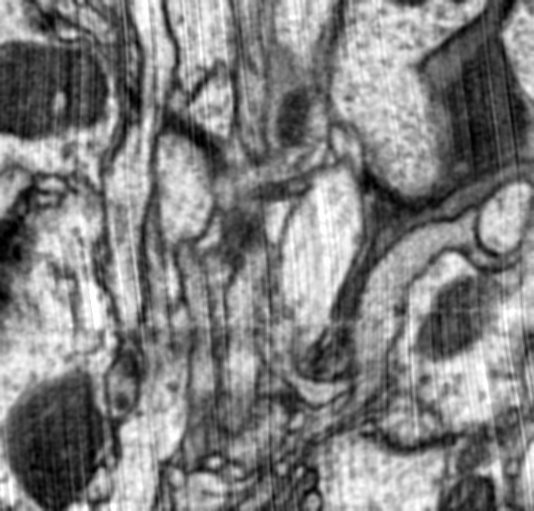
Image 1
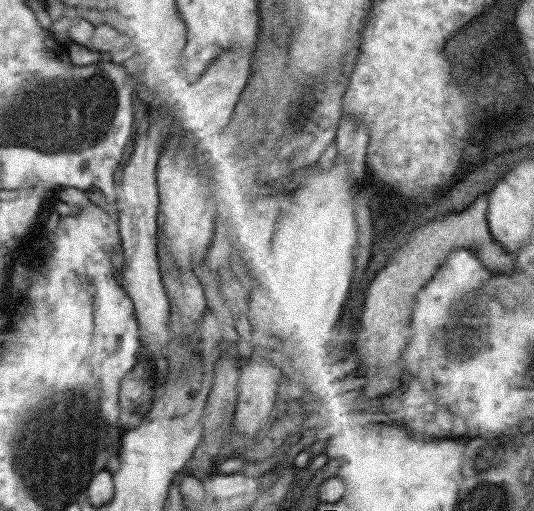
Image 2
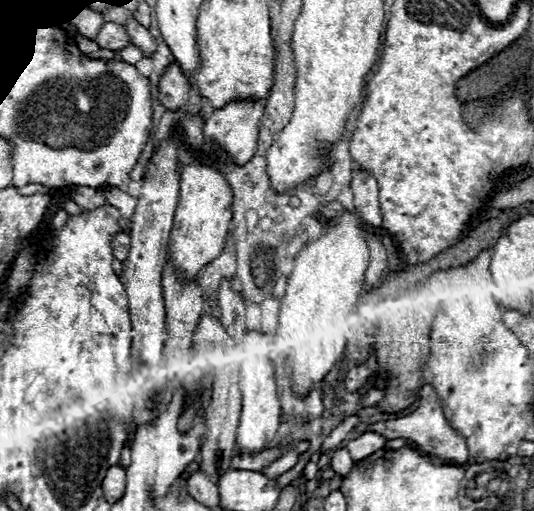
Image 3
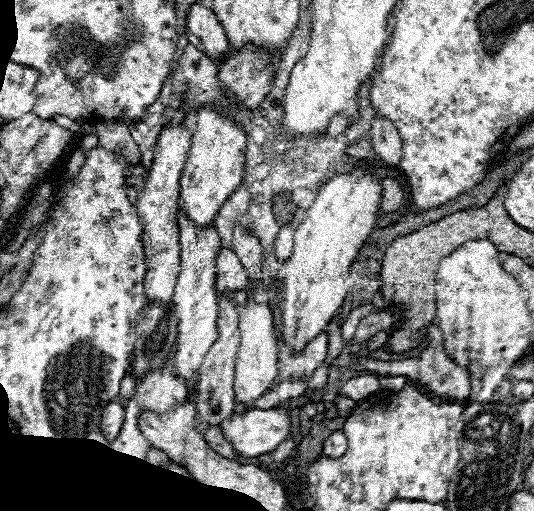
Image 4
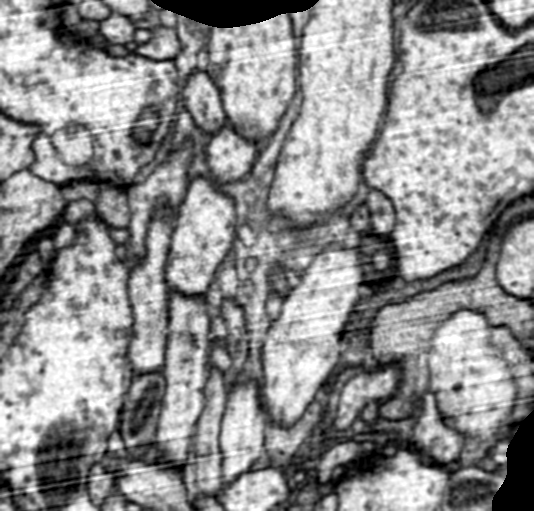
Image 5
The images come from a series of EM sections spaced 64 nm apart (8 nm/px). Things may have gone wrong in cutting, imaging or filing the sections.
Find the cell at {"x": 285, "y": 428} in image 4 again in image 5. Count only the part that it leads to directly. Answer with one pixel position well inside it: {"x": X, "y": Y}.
{"x": 254, "y": 494}

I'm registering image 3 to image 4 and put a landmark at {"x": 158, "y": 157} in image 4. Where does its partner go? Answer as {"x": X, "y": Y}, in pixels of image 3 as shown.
{"x": 140, "y": 224}

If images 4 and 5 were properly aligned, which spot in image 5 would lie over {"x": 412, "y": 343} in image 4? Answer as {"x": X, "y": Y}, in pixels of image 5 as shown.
{"x": 400, "y": 410}

